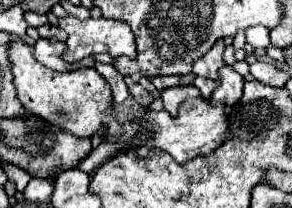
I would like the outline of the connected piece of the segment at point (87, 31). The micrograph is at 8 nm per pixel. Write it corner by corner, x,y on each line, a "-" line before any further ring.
64,17
58,19
58,27
68,33
66,41
66,61
78,63
88,55
110,53
112,57
126,55
136,57
134,35
124,21
114,19
78,19

